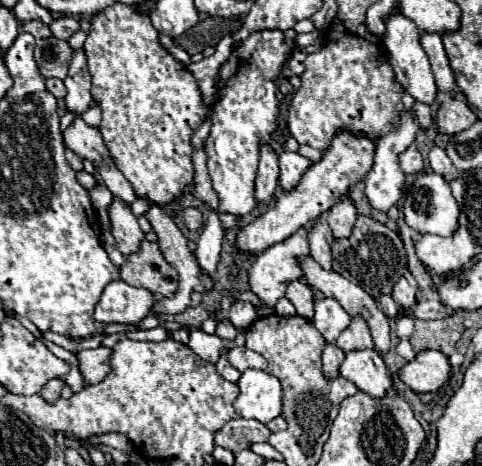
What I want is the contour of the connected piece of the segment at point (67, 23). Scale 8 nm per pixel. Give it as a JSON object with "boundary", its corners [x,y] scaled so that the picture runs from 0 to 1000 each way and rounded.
{"boundary":[[[127,34],[127,39],[114,39],[102,52],[102,60],[106,60],[106,69],[110,69],[114,82],[143,86],[164,64],[164,43],[160,39],[143,39],[143,34]]]}

